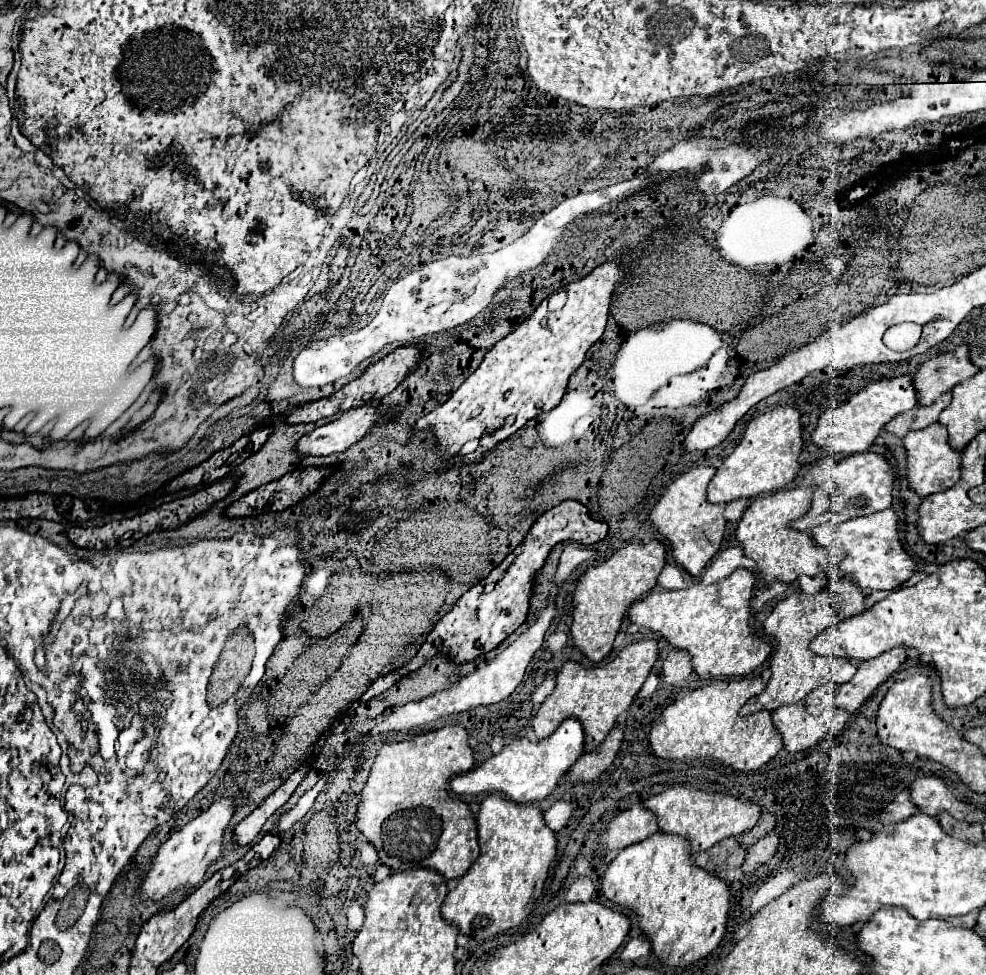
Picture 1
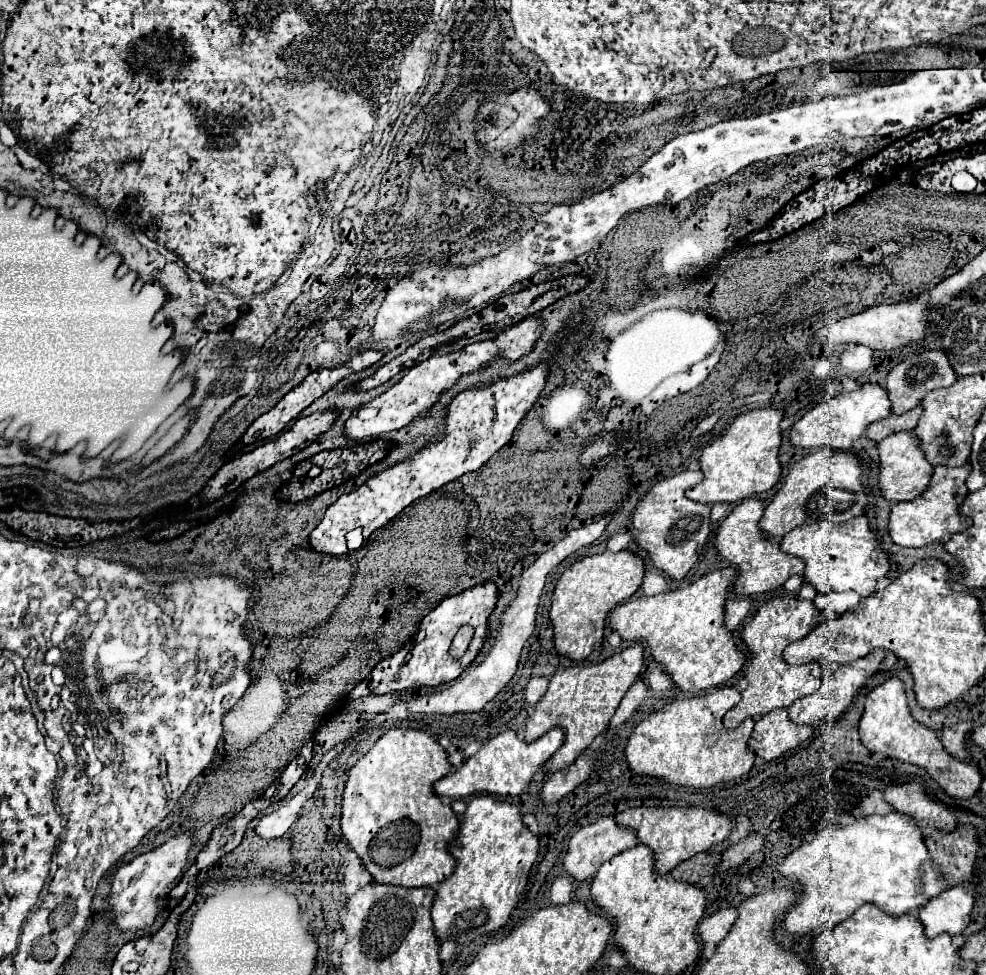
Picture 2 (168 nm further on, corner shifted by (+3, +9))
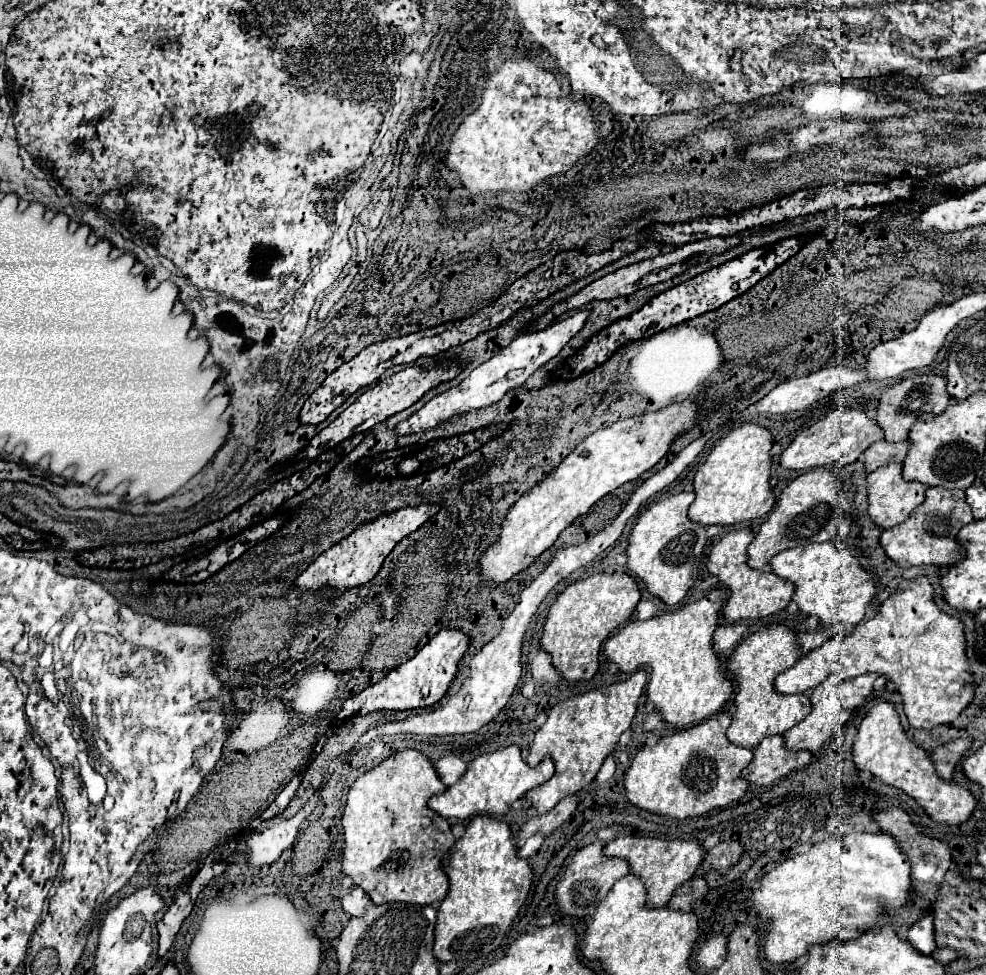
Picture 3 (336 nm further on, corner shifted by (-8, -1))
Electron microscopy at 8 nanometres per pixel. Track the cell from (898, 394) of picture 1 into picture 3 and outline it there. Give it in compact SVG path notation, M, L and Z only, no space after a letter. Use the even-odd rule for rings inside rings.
M849 408L849 410L835 410L827 414L823 420L815 422L807 430L803 430L787 450L783 450L779 464L783 468L791 470L809 470L809 468L819 468L819 466L847 466L877 440L883 438L883 430L879 430L879 424L875 418L871 418L865 410L861 408Z

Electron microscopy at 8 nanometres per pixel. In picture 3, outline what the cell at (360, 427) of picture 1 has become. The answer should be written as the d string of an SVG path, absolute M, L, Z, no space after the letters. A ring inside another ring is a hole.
M577 312L565 320L557 320L553 322L551 328L547 328L545 332L549 334L549 342L543 340L543 346L531 342L531 346L527 344L527 338L529 334L521 334L519 338L515 338L511 342L511 346L505 346L499 354L495 354L493 358L489 358L487 362L479 364L463 382L459 382L457 386L433 396L421 410L417 410L415 414L411 414L409 418L401 420L395 428L393 428L393 434L395 436L409 436L409 434L417 434L417 432L427 432L427 430L435 430L439 428L441 424L447 424L453 420L453 416L459 416L459 414L465 414L469 410L477 410L477 408L485 408L487 404L493 404L497 400L501 400L509 390L517 388L519 384L525 384L525 380L529 380L545 362L549 362L551 358L555 358L561 348L583 328L585 324L585 318L589 316L589 312ZM553 338L553 340L551 340ZM521 340L521 344L519 344ZM553 342L553 346L551 346Z

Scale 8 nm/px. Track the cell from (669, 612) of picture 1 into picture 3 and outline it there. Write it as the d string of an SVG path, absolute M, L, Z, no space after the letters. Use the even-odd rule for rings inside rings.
M711 590L701 600L685 604L683 608L679 608L675 612L653 616L649 620L629 622L617 634L613 634L605 644L605 654L613 662L617 662L621 672L633 672L633 670L639 670L645 666L651 668L647 698L655 704L657 710L663 712L665 720L673 726L679 726L679 728L691 726L691 724L697 724L697 722L717 714L721 710L721 706L733 694L733 680L727 676L727 672L723 672L721 658L713 650L713 634L719 626L719 612L721 612L725 600L727 600L727 590Z

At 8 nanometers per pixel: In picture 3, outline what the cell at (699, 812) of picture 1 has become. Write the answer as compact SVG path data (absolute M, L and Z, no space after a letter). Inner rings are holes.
M623 836L623 838L615 838L611 840L607 846L605 846L605 854L607 856L621 856L629 862L631 866L631 872L639 874L647 886L647 906L665 906L671 896L675 894L675 890L687 882L701 866L703 858L705 858L705 848L703 848L703 842L701 840L675 840L675 842L669 842L665 838L645 838L645 836Z

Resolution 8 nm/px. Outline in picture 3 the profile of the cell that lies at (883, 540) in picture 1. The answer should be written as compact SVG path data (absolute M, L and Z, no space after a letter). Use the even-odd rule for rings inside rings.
M835 540L829 542L809 542L783 550L771 558L771 570L795 582L795 596L799 610L805 614L819 616L821 624L859 624L867 616L867 606L875 598L877 584L873 574L863 568L859 556L843 548Z

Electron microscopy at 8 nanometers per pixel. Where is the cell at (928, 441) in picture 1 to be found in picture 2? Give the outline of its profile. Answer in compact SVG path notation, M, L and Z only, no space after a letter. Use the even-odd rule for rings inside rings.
M898 432L896 436L888 436L878 442L878 456L880 456L880 474L878 474L878 488L888 502L906 502L914 500L928 488L928 480L932 474L932 466L924 460L924 452L920 452L916 436L912 432Z

